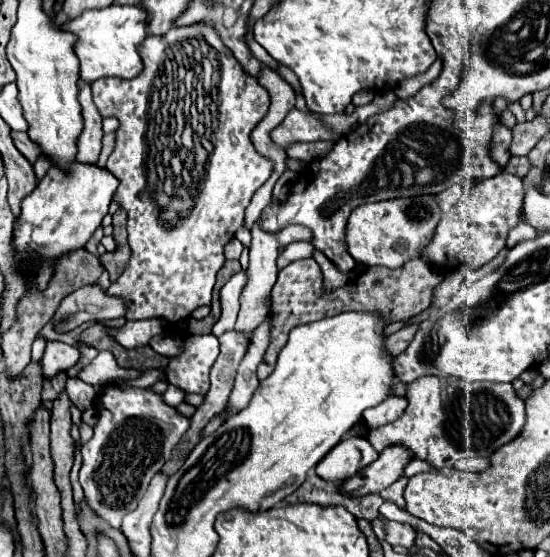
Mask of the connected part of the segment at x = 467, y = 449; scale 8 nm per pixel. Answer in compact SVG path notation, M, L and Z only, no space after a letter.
M429 376L429 378L419 378L409 382L405 390L405 398L407 398L407 408L403 416L395 422L373 428L367 440L377 452L383 452L387 446L393 444L403 446L411 452L413 458L425 460L435 468L455 466L455 462L463 458L491 456L499 446L511 442L525 426L525 402L517 398L511 384L465 384L463 380L457 378L441 380Z

